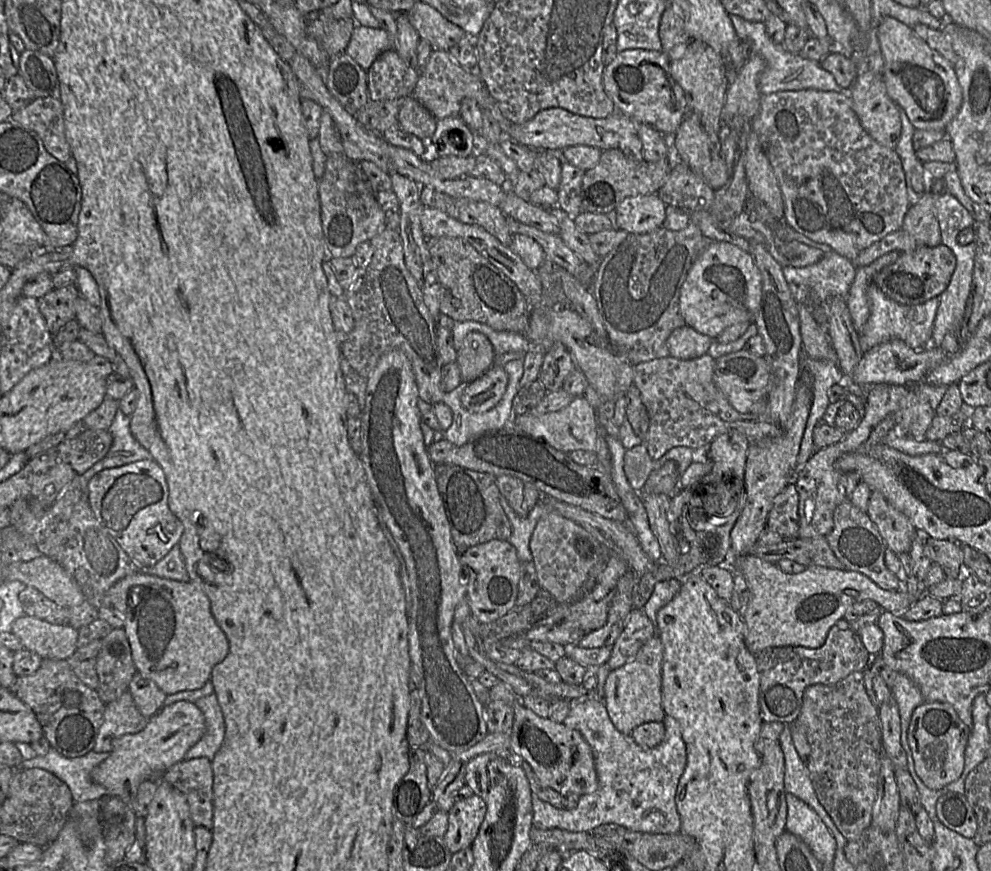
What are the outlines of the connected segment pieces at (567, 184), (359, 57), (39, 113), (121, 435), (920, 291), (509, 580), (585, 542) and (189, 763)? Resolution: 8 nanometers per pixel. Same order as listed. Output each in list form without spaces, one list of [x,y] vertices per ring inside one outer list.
[[[567,161],[562,162],[561,181],[556,189],[558,194],[557,207],[571,217],[581,213],[579,189],[586,170],[575,167]]]
[[[357,25],[346,53],[367,71],[382,53],[391,49],[393,49],[393,43],[384,29]]]
[[[58,97],[35,98],[25,108],[15,111],[10,120],[35,131],[47,152],[60,162],[65,163],[72,156],[65,136],[63,106]]]
[[[118,410],[112,426],[108,429],[113,437],[110,451],[102,460],[102,467],[95,471],[89,481],[96,475],[115,468],[140,461],[153,460],[152,455],[142,447],[132,436],[130,428],[131,417]]]
[[[920,245],[913,251],[900,253],[898,259],[882,268],[872,278],[874,283],[888,298],[903,304],[922,304],[932,298],[939,297],[947,288],[955,270],[956,258],[945,245],[935,247]]]
[[[493,539],[468,548],[459,560],[468,578],[466,600],[475,619],[480,623],[492,622],[516,608],[521,562],[512,544]]]
[[[555,511],[544,513],[539,518],[529,542],[540,588],[547,590],[558,603],[571,600],[587,580],[600,554],[600,546],[581,525]]]
[[[207,758],[182,760],[170,767],[158,780],[179,790],[189,805],[195,825],[209,830],[213,827],[213,770]]]

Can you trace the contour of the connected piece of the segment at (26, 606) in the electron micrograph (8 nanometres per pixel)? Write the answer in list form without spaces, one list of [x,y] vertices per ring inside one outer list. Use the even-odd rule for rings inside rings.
[[[27,586],[19,593],[18,598],[24,614],[50,623],[67,624],[68,607],[58,605],[37,589]]]

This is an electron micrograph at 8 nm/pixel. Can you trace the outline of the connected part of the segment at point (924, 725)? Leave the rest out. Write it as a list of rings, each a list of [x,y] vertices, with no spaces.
[[[925,702],[914,709],[907,739],[915,772],[926,787],[940,790],[962,775],[969,737],[970,728],[960,720],[950,704]]]

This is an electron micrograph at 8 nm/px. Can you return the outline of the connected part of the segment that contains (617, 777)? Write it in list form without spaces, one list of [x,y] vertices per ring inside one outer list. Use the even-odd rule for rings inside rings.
[[[605,663],[586,668],[597,675],[596,693],[598,697],[589,697],[585,701],[571,700],[570,711],[562,723],[570,729],[578,730],[590,745],[598,778],[598,788],[591,794],[581,795],[576,808],[572,810],[556,808],[532,794],[533,827],[539,829],[560,828],[571,832],[591,832],[600,825],[616,823],[635,832],[652,834],[680,832],[681,818],[677,811],[675,795],[686,765],[687,752],[678,721],[665,714],[662,721],[665,732],[661,743],[652,749],[642,748],[635,742],[631,734],[620,732],[609,717],[603,702],[604,683],[611,671],[608,665]]]

